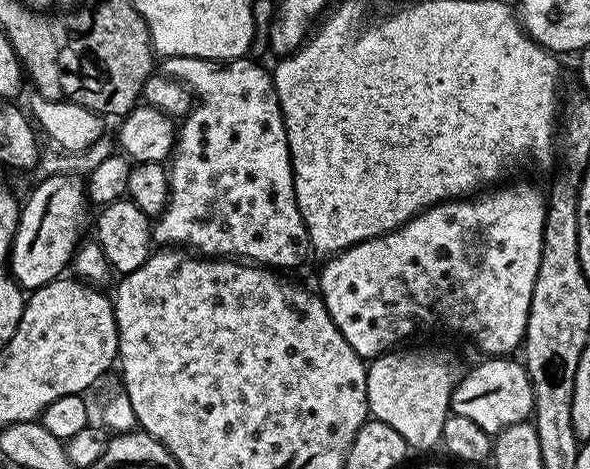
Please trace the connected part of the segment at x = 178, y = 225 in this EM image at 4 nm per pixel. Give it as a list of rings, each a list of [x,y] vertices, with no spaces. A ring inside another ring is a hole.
[[[170,56],[164,61],[166,77],[184,82],[195,97],[189,115],[180,121],[177,128],[177,143],[173,145],[173,155],[167,164],[169,174],[169,201],[165,203],[159,219],[153,224],[153,239],[161,246],[188,246],[194,253],[206,258],[240,258],[274,270],[297,268],[311,256],[309,235],[297,205],[297,195],[293,185],[293,162],[289,159],[289,139],[285,133],[285,119],[281,113],[281,100],[277,96],[278,81],[256,59],[204,60],[194,56]]]

